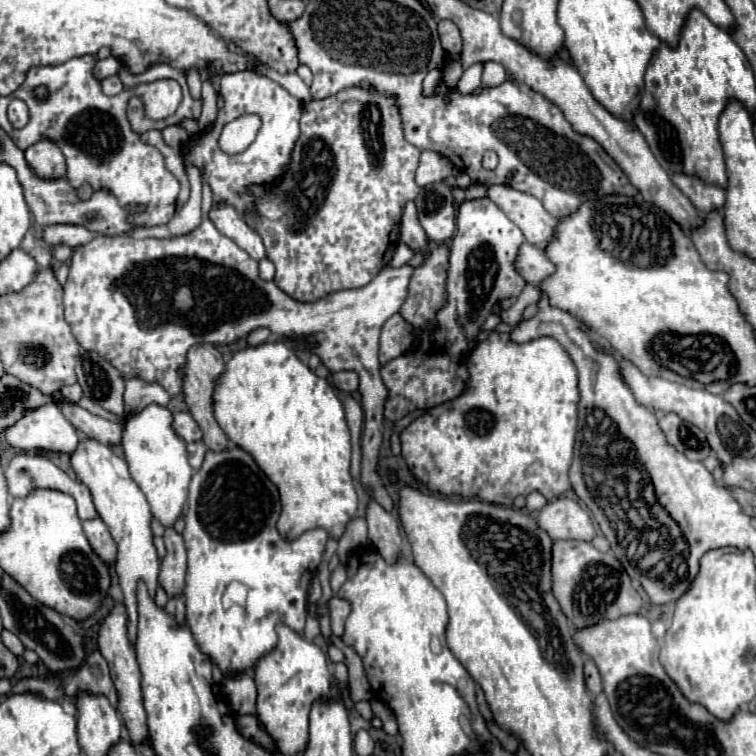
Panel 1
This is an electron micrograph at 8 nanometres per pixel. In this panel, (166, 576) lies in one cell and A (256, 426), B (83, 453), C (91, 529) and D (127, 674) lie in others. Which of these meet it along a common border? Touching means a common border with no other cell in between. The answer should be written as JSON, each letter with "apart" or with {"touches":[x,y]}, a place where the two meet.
{"A":"apart","B":{"touches":[159,572]},"C":"apart","D":"apart"}

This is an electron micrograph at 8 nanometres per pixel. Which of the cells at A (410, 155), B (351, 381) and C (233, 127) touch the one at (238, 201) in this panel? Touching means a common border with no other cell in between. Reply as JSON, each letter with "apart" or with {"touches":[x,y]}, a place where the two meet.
{"A":{"touches":[298,138]},"B":"apart","C":{"touches":[232,120]}}

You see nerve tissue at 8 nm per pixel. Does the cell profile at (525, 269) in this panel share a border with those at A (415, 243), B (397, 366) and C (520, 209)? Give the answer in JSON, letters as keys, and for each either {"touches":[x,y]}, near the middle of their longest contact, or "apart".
{"A":"apart","B":{"touches":[514,266]},"C":{"touches":[534,244]}}

